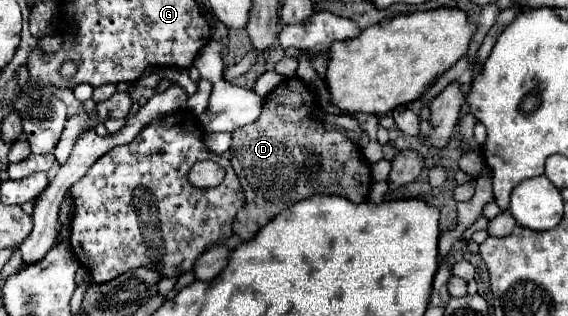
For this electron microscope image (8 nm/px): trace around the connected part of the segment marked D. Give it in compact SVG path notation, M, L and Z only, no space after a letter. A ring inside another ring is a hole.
M286 78L266 96L258 120L232 132L230 164L246 194L246 202L238 210L232 228L242 240L250 240L276 214L308 196L336 194L356 204L368 198L372 184L370 162L364 156L360 162L360 150L344 138L342 130L324 130L324 126L312 118L312 98L314 94L304 80ZM310 152L320 156L322 170L316 176L310 176L304 166L306 154Z

